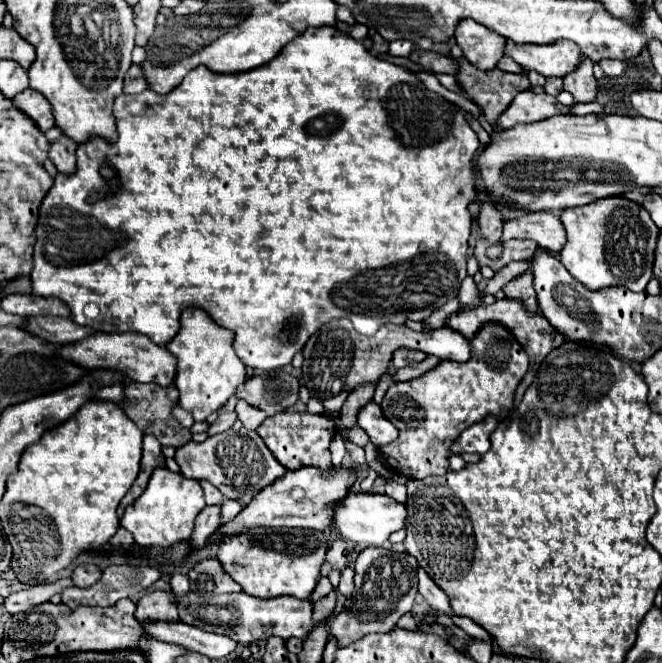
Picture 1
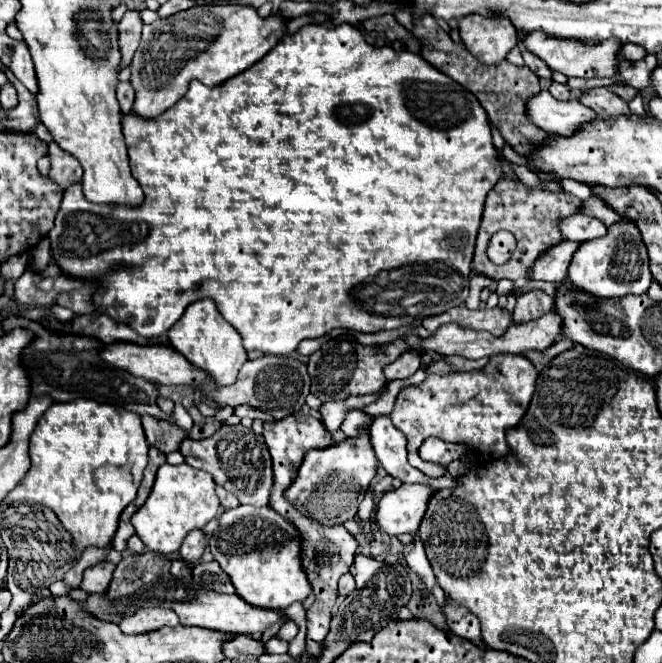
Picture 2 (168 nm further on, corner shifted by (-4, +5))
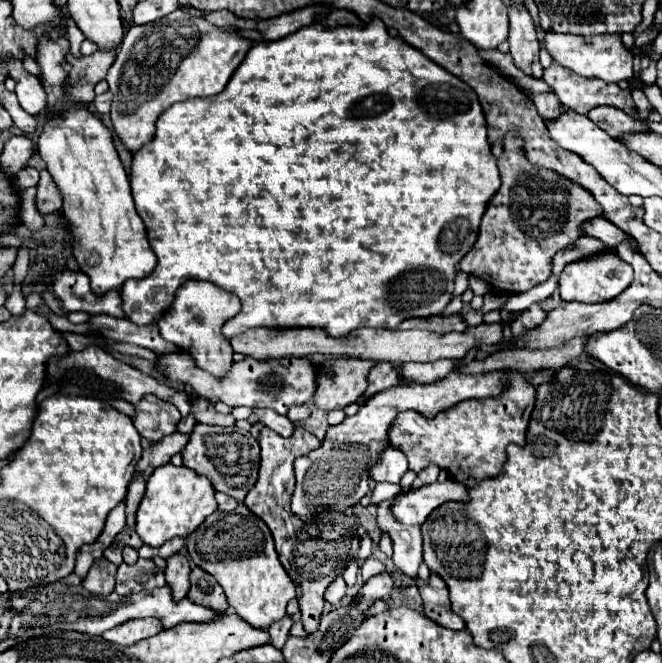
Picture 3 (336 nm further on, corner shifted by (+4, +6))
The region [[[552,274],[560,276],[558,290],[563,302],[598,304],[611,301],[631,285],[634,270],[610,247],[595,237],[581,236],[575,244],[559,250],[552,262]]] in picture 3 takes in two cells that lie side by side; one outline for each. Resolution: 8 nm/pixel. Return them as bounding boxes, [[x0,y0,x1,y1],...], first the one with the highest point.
[[552,236,616,276],[557,252,634,304]]

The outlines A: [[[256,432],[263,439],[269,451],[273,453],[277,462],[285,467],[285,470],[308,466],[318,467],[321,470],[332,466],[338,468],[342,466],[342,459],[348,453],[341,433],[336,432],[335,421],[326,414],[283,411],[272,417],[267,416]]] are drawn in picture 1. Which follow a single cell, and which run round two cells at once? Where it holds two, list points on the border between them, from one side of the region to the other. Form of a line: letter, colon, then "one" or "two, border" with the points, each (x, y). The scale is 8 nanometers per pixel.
A: two, border (336, 432), (328, 444), (332, 465)

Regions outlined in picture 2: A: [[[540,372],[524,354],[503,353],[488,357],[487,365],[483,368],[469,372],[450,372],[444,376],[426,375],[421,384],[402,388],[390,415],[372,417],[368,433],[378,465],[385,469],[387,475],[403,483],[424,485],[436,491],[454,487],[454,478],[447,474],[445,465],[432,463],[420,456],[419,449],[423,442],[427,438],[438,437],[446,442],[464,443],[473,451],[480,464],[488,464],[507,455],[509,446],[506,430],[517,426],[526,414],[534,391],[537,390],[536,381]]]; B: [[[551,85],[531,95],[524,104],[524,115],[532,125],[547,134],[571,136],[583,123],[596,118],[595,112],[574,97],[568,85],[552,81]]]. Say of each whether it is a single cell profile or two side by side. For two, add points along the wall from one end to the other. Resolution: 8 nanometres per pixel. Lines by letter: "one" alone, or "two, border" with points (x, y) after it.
A: two, border (390, 415), (393, 424), (406, 437), (408, 462), (431, 477), (447, 475)
B: two, border (548, 89), (555, 98), (569, 99), (574, 97)

